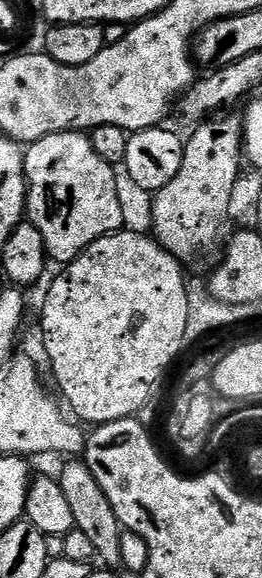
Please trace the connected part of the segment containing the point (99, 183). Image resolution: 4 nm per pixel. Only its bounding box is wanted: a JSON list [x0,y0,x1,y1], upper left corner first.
[23,132,124,263]

